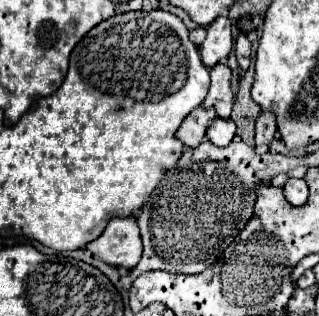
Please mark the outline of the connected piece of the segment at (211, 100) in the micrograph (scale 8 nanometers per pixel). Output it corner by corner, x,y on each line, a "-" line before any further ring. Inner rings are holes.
216,64
210,68
212,86
204,100
204,108
212,108
218,112
220,118
230,118
234,106
234,90
232,90
232,70
226,64

